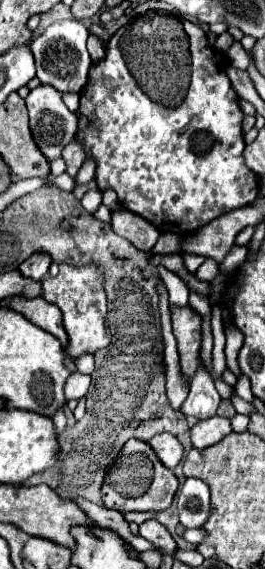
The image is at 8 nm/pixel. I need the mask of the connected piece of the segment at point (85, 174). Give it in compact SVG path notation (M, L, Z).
M87 158L87 160L83 162L83 166L81 166L75 182L77 182L77 184L89 184L93 178L95 178L95 162L93 162L93 158Z

